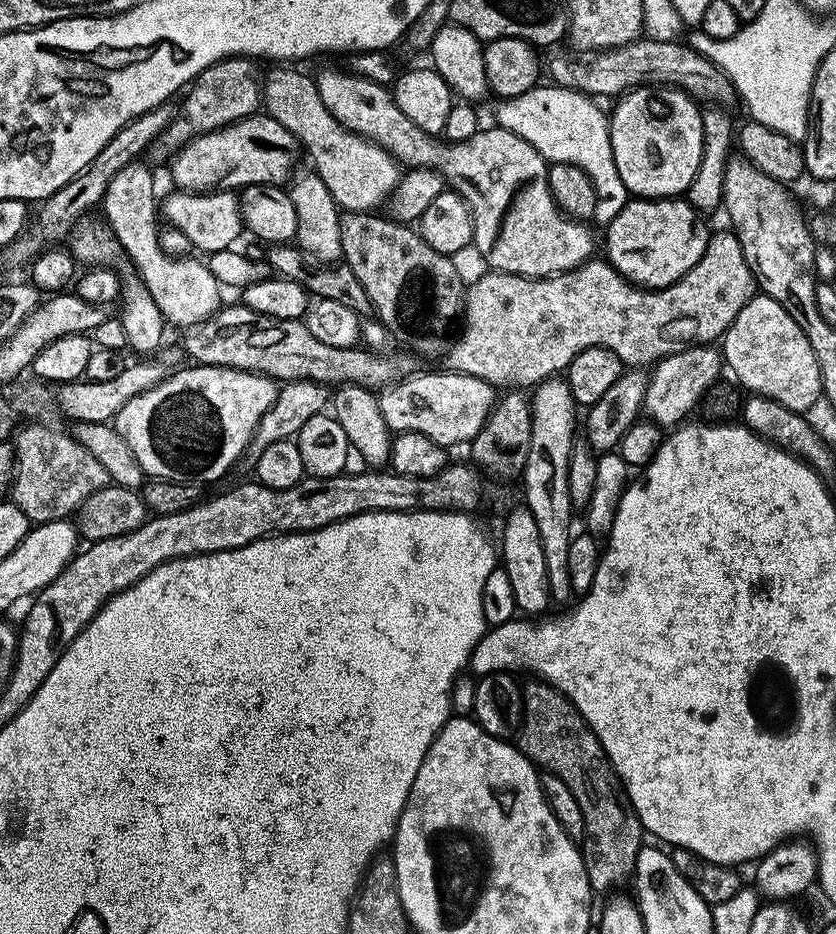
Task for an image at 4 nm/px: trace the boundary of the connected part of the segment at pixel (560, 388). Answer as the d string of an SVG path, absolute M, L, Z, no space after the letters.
M549 378L535 389L536 401L531 401L532 449L528 465L522 477L524 492L528 495L526 506L538 522L538 534L542 534L542 547L546 549L548 585L555 603L571 605L574 600L570 576L570 548L574 539L571 502L571 486L568 472L571 470L574 448L572 448L572 423L576 420L578 405L572 396L567 379Z

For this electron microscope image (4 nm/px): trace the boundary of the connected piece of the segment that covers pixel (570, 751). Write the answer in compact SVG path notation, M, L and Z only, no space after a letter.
M532 683L536 684L525 687L522 692L524 718L518 732L518 747L537 769L562 778L562 782L570 786L586 818L582 855L590 886L596 894L612 892L636 875L640 850L646 844L644 823L621 791L620 777L579 710L551 684Z

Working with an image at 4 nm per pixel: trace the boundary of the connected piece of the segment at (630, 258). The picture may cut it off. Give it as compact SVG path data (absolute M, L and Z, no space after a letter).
M643 198L633 199L614 218L614 222L607 225L608 232L608 256L607 263L611 264L629 284L639 286L644 290L663 290L679 284L680 279L702 258L708 249L710 231L704 224L700 224L701 217L698 215L691 203L684 198L669 198L667 200L645 200Z

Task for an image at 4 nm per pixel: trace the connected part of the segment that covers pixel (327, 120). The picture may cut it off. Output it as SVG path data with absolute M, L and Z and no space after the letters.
M272 66L268 72L268 77L262 80L262 104L266 109L266 114L271 120L277 122L285 128L288 133L300 141L303 151L312 155L312 160L316 163L316 172L320 175L319 183L328 188L329 193L336 201L337 205L344 212L367 212L371 213L376 204L376 195L379 192L392 194L398 185L398 175L396 176L397 161L392 159L388 152L385 152L379 145L373 144L364 139L363 136L355 136L348 132L326 110L326 106L320 97L320 91L315 79L310 75L303 76L296 66Z

